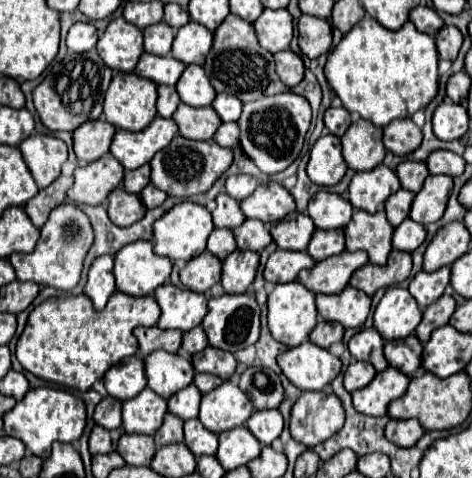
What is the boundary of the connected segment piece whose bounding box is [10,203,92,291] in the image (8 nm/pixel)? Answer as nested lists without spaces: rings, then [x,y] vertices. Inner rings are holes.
[[[62,203],[52,209],[48,221],[42,227],[42,235],[34,253],[12,253],[10,263],[20,281],[34,281],[38,285],[50,285],[62,291],[70,291],[78,285],[82,273],[82,261],[92,245],[92,225],[88,217],[74,205]]]

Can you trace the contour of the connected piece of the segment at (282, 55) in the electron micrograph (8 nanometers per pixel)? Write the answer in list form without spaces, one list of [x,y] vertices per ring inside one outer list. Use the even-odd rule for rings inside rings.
[[[286,49],[286,51],[276,53],[274,59],[276,59],[276,73],[278,73],[280,81],[286,87],[294,87],[294,85],[298,85],[302,81],[302,77],[304,77],[304,63],[302,63],[302,59],[296,53]]]

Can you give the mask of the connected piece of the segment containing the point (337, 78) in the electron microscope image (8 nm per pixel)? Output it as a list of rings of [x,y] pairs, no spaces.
[[[366,15],[330,51],[324,75],[346,111],[384,127],[394,119],[412,117],[434,99],[438,91],[436,45],[410,21],[402,29],[390,31]]]

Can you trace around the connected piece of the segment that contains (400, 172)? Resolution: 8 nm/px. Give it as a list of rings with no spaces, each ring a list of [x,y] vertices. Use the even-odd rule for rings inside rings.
[[[404,161],[396,167],[396,175],[402,183],[404,189],[412,191],[412,193],[418,193],[424,179],[428,177],[428,167],[426,163],[416,163],[416,161]]]

